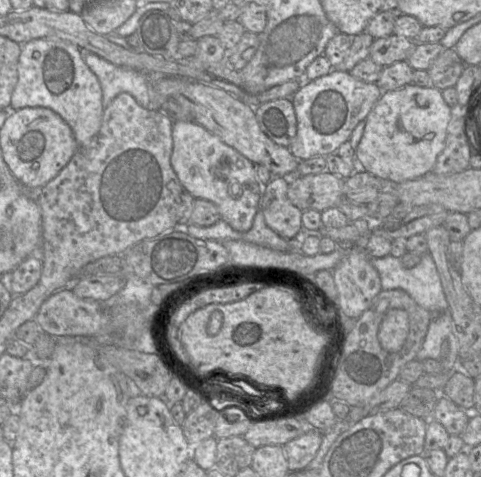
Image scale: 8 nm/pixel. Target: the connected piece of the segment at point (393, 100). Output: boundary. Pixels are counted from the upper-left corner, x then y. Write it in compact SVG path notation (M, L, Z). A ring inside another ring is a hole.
M410 83L397 90L383 92L365 119L363 136L356 148L358 167L395 183L420 178L432 172L438 155L445 147L447 128L453 117L453 108L444 101L441 90L435 87L419 87Z

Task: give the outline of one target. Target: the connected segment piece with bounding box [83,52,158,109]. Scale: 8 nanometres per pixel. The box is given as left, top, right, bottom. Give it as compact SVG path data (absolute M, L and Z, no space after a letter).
M90 52L83 58L97 76L102 88L102 104L106 108L120 93L129 93L144 108L158 109L150 101L150 81L144 73L122 68Z

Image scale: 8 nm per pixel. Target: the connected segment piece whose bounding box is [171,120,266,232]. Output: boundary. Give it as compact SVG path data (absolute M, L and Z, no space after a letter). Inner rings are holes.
M194 120L174 122L172 138L171 165L184 189L195 199L205 199L213 202L220 210L221 219L234 230L238 232L248 231L260 209L260 201L266 185L258 179L255 164Z

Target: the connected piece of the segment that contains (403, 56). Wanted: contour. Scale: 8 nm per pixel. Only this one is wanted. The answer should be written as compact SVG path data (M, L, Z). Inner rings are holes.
M394 34L377 38L370 46L369 58L382 67L390 66L406 61L416 44L413 40Z

